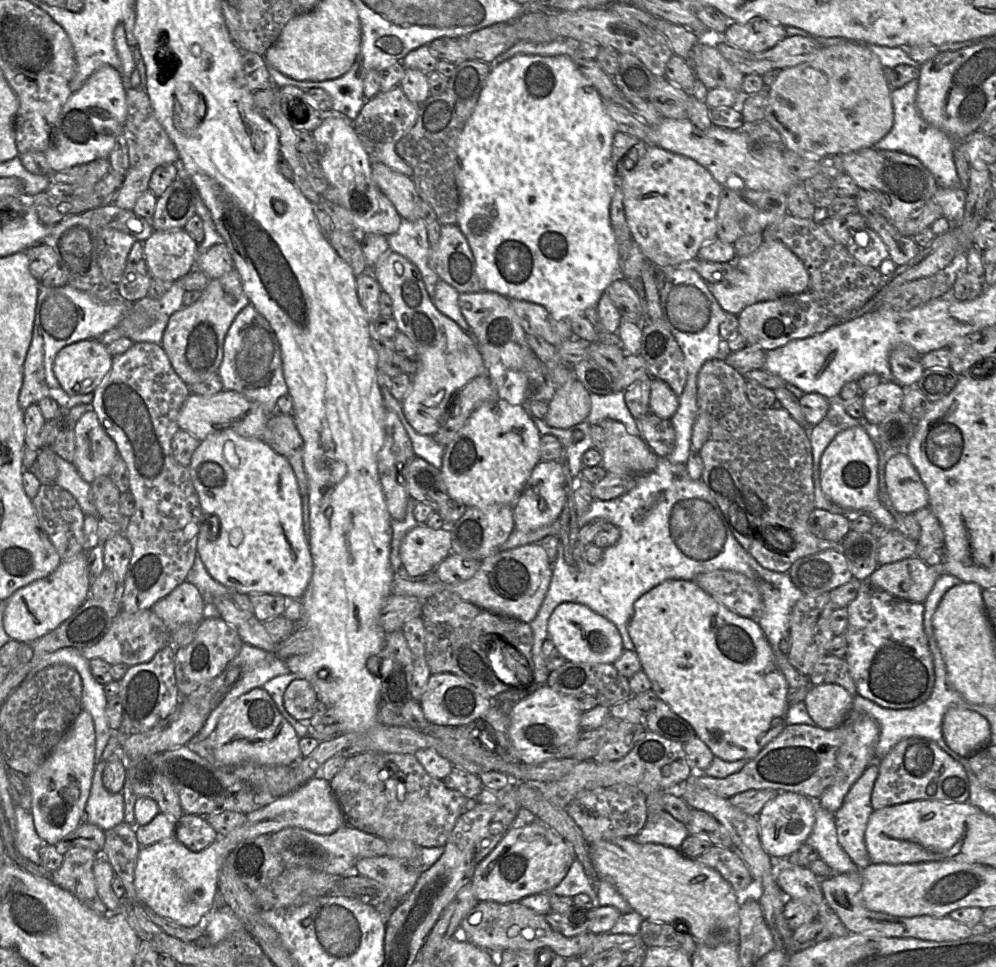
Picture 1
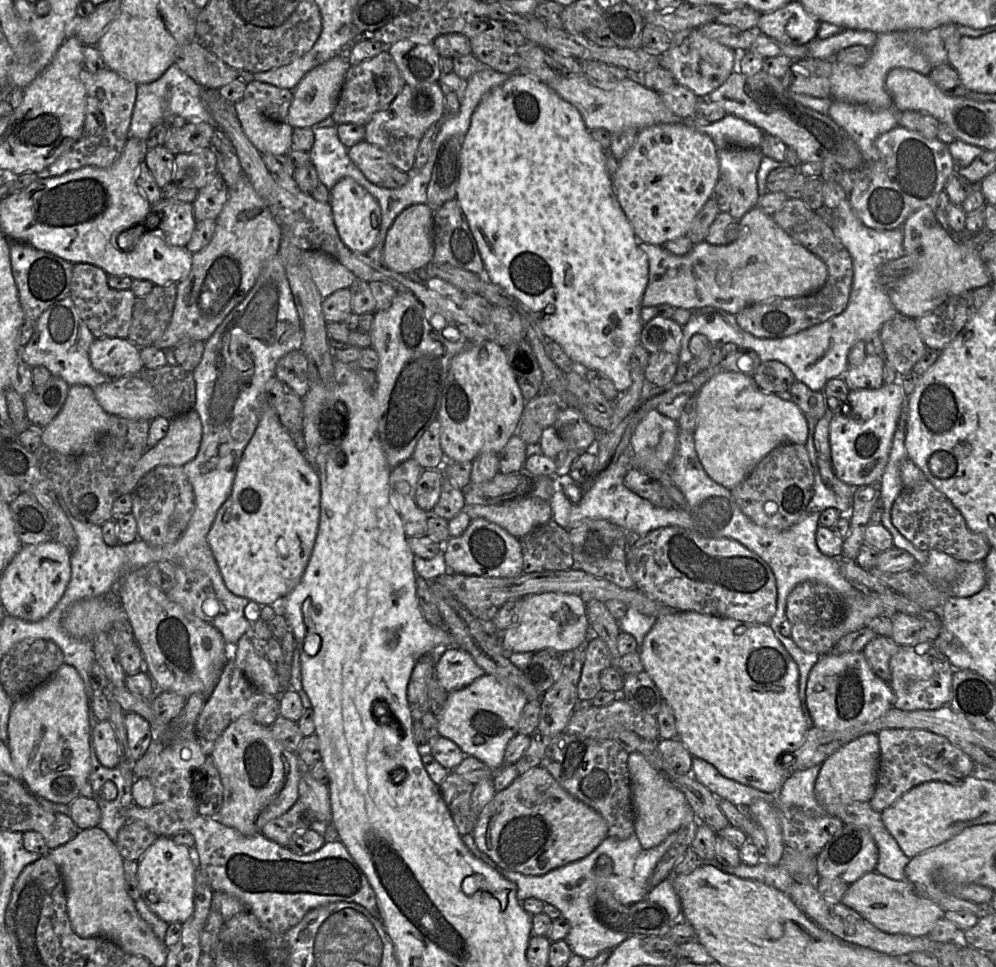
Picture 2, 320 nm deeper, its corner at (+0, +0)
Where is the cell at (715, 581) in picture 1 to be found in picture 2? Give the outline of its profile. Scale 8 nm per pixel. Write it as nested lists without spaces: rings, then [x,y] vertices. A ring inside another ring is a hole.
[[[669,526],[635,537],[626,560],[636,587],[671,609],[755,624],[768,624],[776,612],[773,571],[760,556],[735,540],[707,538],[690,529]]]

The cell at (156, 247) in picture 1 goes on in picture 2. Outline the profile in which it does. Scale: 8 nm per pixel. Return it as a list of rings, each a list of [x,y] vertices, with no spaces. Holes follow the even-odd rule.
[[[161,198],[156,204],[151,205],[144,226],[149,231],[158,232],[169,245],[185,248],[196,227],[193,205],[192,203]]]

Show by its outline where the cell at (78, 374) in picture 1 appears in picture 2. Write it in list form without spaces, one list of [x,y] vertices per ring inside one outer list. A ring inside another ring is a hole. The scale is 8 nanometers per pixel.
[[[128,338],[95,339],[89,349],[93,368],[112,378],[139,375],[144,370],[140,348]]]

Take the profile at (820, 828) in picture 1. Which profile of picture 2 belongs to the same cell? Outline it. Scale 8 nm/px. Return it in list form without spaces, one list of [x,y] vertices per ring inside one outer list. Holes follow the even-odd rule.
[[[821,765],[796,771],[783,784],[776,794],[777,802],[798,806],[816,815],[828,815],[815,797],[815,782]]]

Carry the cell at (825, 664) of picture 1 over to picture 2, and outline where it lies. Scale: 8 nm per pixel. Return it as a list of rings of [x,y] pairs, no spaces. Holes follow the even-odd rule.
[[[877,635],[862,651],[875,675],[888,684],[891,681],[890,659],[900,647],[891,638]]]

